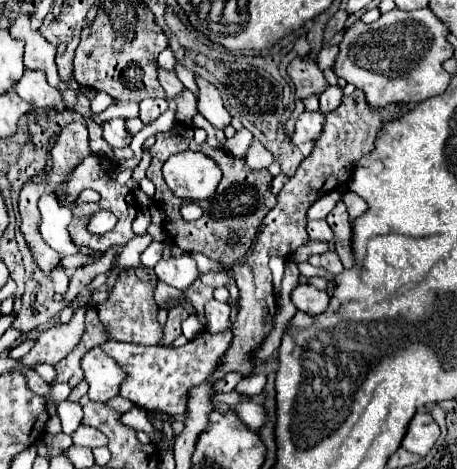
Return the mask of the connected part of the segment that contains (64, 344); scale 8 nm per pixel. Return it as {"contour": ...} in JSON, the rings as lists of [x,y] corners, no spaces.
{"contour":[[[89,304],[79,306],[75,310],[71,322],[57,324],[57,326],[45,330],[43,334],[39,334],[39,338],[35,340],[29,354],[23,356],[19,362],[27,370],[33,370],[33,366],[37,366],[37,364],[51,364],[51,366],[59,364],[75,348],[75,344],[81,342],[81,336],[85,332],[87,306]]]}

